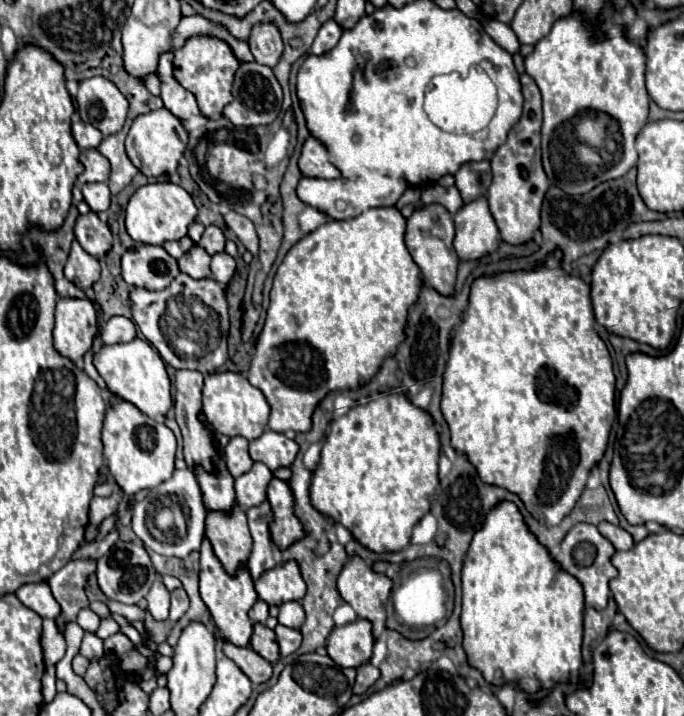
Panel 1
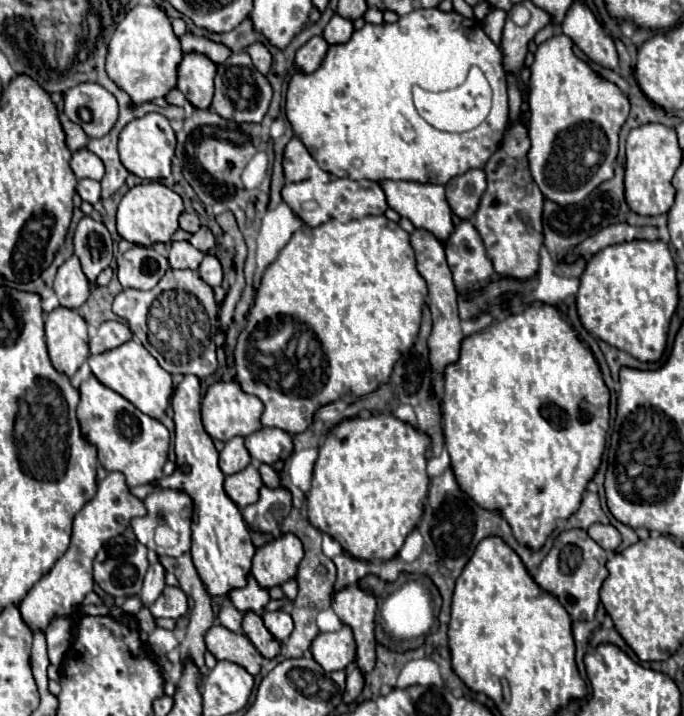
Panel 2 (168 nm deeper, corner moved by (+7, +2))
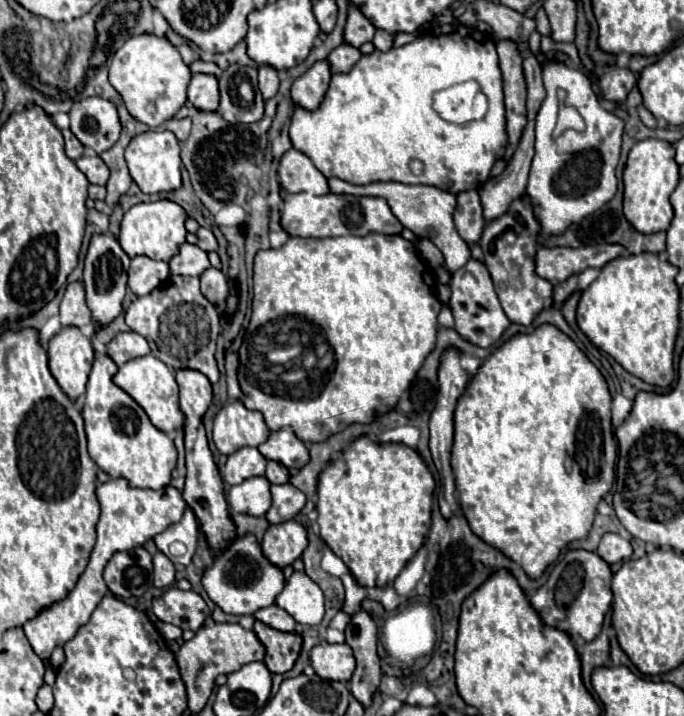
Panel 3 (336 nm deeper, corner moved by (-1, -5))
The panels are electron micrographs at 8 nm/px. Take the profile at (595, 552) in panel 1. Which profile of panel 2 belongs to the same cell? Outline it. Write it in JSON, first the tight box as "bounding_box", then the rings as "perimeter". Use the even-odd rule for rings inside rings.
{"bounding_box":[535,528,607,620],"perimeter":[[[581,528],[561,532],[545,560],[539,564],[535,580],[541,588],[555,594],[573,620],[593,620],[599,606],[599,588],[607,576],[605,550]]]}

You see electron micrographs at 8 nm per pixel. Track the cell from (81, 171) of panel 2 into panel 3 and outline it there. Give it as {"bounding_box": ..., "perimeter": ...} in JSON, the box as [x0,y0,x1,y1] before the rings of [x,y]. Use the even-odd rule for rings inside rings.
{"bounding_box":[75,157,109,185],"perimeter":[[[79,157],[75,161],[75,165],[85,173],[85,177],[89,179],[89,183],[95,183],[95,185],[105,185],[107,179],[109,179],[109,169],[107,165],[103,163],[101,157]]]}

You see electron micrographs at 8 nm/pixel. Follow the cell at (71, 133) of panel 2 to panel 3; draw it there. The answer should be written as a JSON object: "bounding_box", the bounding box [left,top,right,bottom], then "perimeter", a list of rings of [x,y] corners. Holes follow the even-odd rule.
{"bounding_box":[61,129,83,159],"perimeter":[[[61,129],[61,133],[63,133],[63,137],[65,137],[65,153],[67,153],[67,157],[69,159],[79,159],[81,155],[83,155],[83,145],[77,141],[77,137],[73,137],[73,133],[69,131],[69,129]]]}

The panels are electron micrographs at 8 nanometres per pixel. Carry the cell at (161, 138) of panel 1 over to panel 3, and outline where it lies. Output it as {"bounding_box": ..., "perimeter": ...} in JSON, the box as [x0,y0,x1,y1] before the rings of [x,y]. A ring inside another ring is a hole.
{"bounding_box":[125,131,181,193],"perimeter":[[[147,131],[129,143],[125,149],[125,161],[129,165],[133,181],[143,193],[161,193],[175,191],[181,187],[181,155],[179,141],[171,131]]]}

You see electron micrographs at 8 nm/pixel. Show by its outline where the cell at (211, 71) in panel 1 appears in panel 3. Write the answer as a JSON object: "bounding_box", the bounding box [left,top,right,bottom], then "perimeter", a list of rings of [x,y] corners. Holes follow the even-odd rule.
{"bounding_box":[187,73,219,111],"perimeter":[[[203,73],[193,75],[187,89],[187,97],[201,111],[217,111],[219,107],[217,79],[213,75],[203,75]]]}

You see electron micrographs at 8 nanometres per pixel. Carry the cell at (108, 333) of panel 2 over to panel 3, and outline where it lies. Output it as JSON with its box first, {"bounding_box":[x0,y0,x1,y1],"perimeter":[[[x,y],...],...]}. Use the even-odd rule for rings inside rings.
{"bounding_box":[107,331,151,367],"perimeter":[[[127,331],[127,333],[119,333],[109,345],[107,345],[107,355],[113,357],[113,361],[121,367],[125,365],[127,361],[135,359],[135,357],[143,357],[147,355],[151,349],[149,349],[149,343],[135,331]]]}

